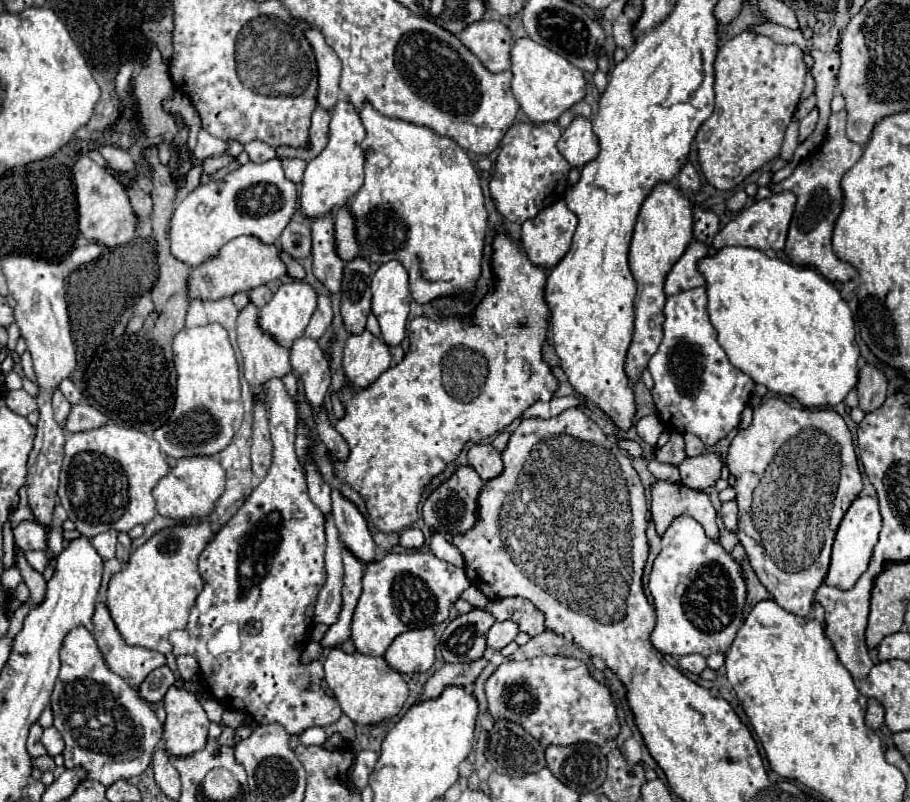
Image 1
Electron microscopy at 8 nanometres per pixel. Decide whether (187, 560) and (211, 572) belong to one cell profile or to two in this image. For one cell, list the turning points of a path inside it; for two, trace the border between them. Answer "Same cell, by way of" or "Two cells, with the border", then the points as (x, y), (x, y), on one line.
Two cells, with the border (188, 622), (190, 610), (194, 606), (196, 598), (204, 589), (205, 584), (205, 580), (198, 570), (198, 558), (215, 536), (217, 528)

